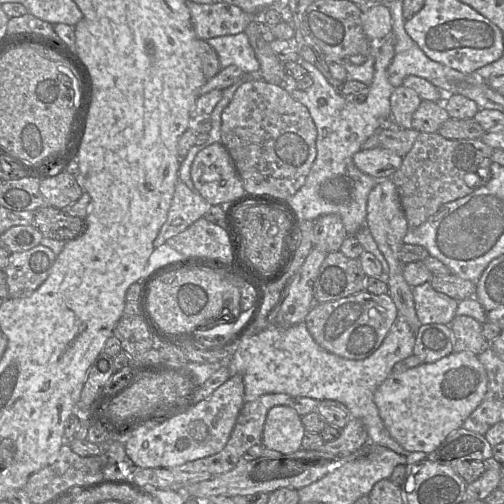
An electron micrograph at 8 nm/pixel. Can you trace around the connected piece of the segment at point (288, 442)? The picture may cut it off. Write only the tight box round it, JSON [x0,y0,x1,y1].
[262,406,306,455]

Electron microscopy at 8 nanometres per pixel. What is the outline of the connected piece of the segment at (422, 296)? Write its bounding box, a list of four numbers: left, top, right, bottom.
[412,282,459,325]

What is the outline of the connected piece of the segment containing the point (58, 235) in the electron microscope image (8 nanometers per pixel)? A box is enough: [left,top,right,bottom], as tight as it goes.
[32,205,86,241]

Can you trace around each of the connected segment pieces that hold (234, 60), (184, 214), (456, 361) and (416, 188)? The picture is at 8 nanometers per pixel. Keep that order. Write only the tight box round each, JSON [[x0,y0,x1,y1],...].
[[206,31,259,74],[153,179,211,248],[374,352,488,453],[391,133,494,228]]

